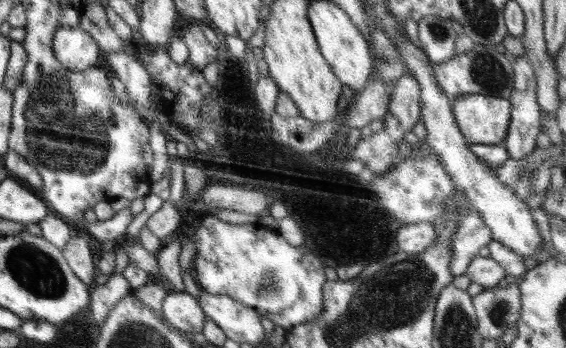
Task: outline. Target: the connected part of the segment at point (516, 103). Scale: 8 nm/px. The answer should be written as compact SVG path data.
M524 52L522 56L518 56L515 59L516 62L513 63L513 89L508 98L511 104L511 117L504 145L508 151L509 158L518 161L535 150L536 138L538 138L538 134L541 132L541 108L539 107L536 96L536 75L534 73L534 68L532 68L532 64L530 64L530 58L528 58L527 52Z

